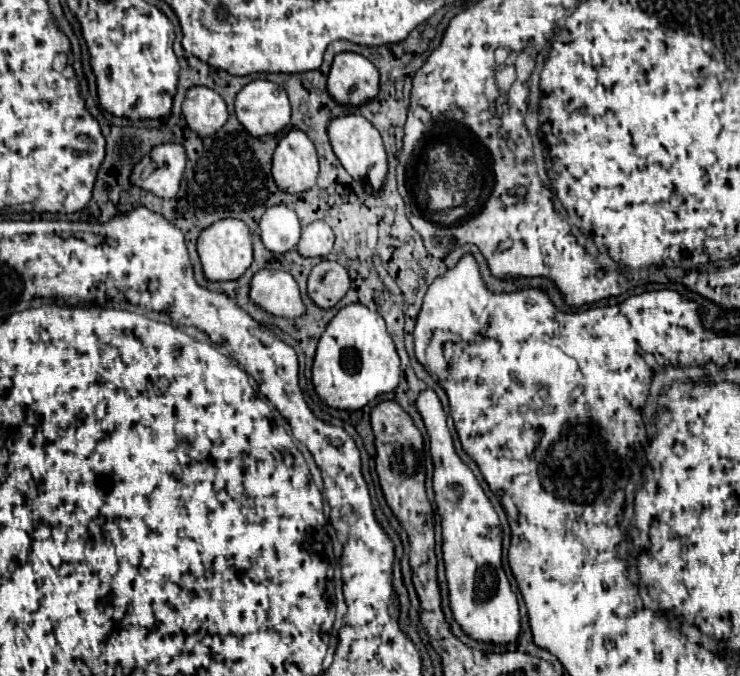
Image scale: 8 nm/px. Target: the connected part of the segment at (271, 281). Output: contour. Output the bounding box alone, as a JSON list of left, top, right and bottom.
[250,269,306,317]

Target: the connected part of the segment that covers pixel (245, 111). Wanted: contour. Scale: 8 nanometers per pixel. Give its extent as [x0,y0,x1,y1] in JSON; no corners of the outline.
[236,79,290,137]

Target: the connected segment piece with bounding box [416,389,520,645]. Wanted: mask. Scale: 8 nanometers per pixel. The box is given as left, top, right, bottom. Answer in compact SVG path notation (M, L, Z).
M426 389L420 393L416 407L424 419L434 459L434 502L442 517L442 549L454 619L476 641L492 641L498 645L516 641L520 631L519 603L502 569L500 519L470 467L458 457L438 395Z

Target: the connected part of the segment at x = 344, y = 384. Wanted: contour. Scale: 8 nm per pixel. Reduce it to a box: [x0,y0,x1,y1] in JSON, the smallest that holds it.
[312,303,400,411]

